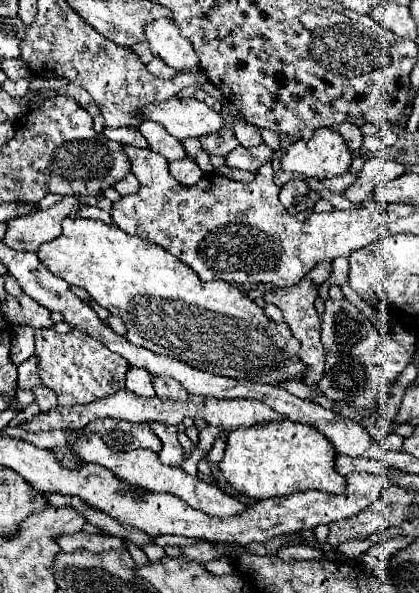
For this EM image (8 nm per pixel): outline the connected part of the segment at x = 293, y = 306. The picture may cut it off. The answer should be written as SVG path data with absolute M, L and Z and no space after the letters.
M303 277L303 281L293 285L293 287L283 287L283 289L275 287L273 291L265 293L265 301L273 303L281 309L283 321L291 329L293 337L299 339L299 343L301 343L299 359L305 365L305 373L303 373L301 381L305 385L319 383L321 377L323 377L323 365L325 365L325 351L323 351L323 345L321 345L321 320L318 314L315 313L315 307L313 307L313 303L317 299L317 293L319 293L319 285L315 285L309 277Z

